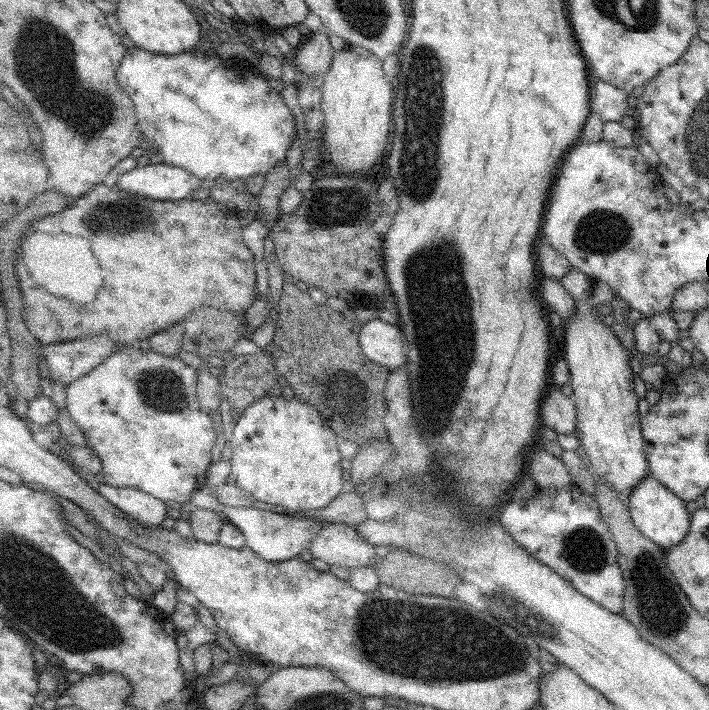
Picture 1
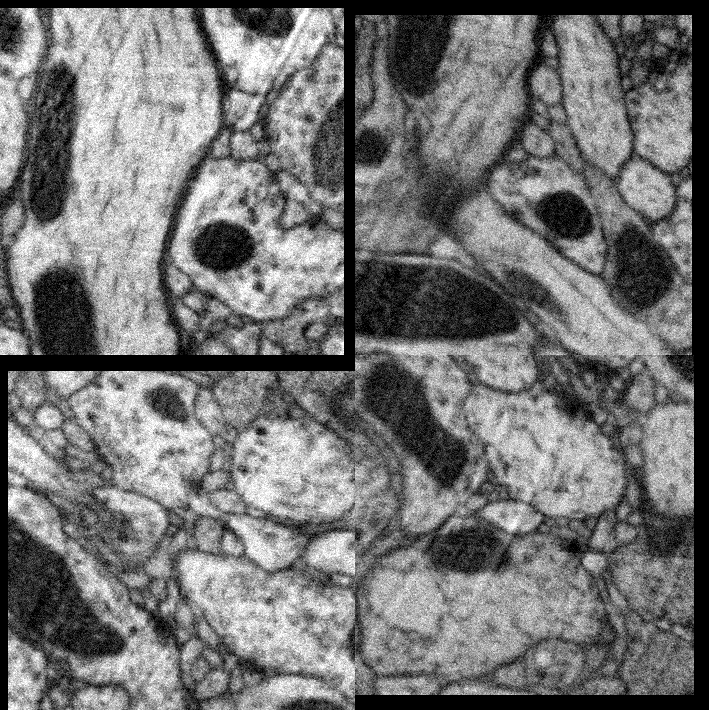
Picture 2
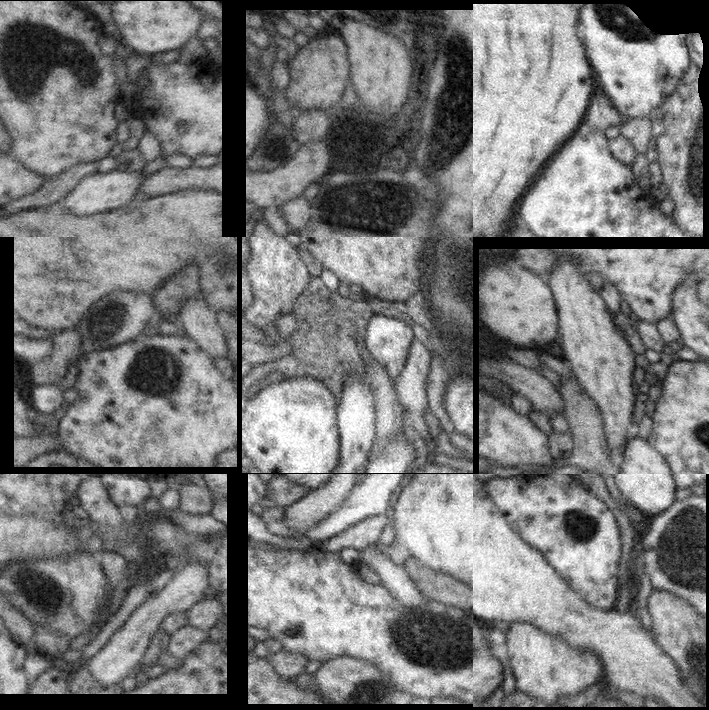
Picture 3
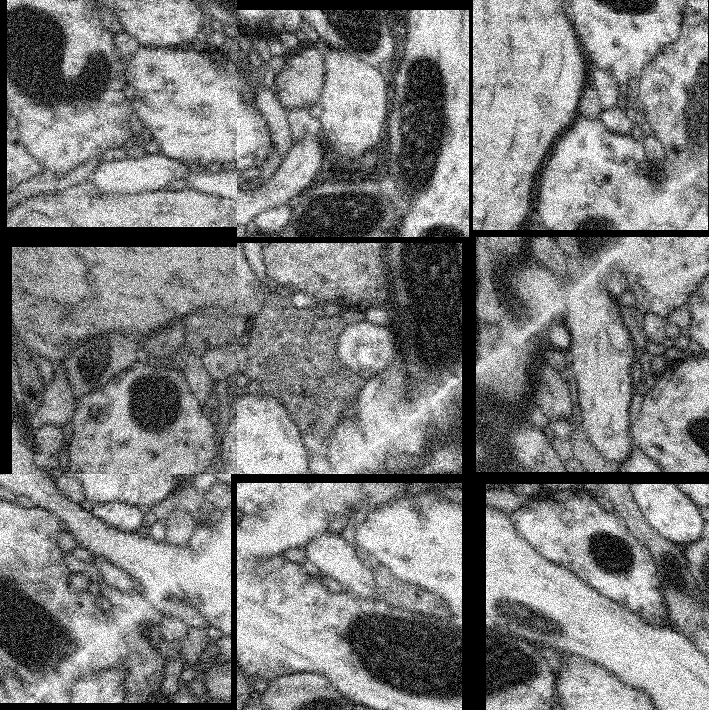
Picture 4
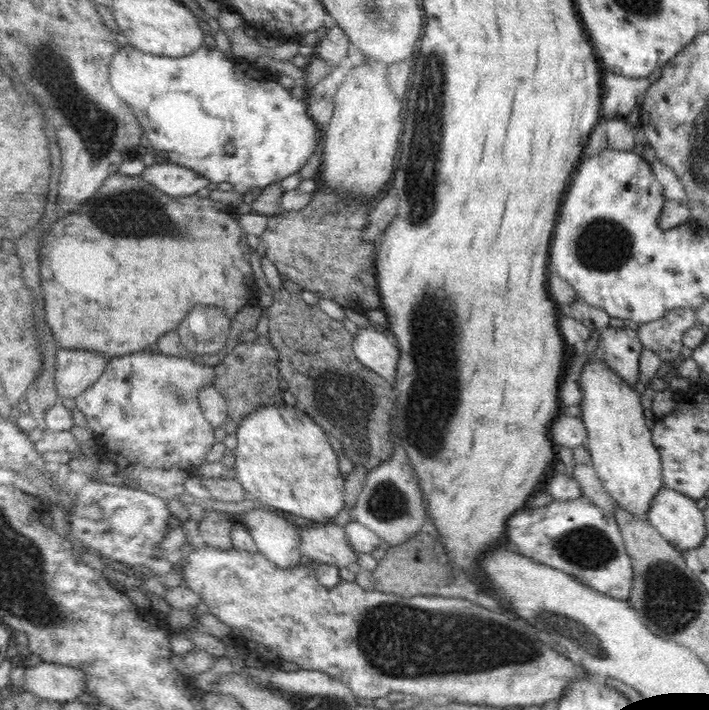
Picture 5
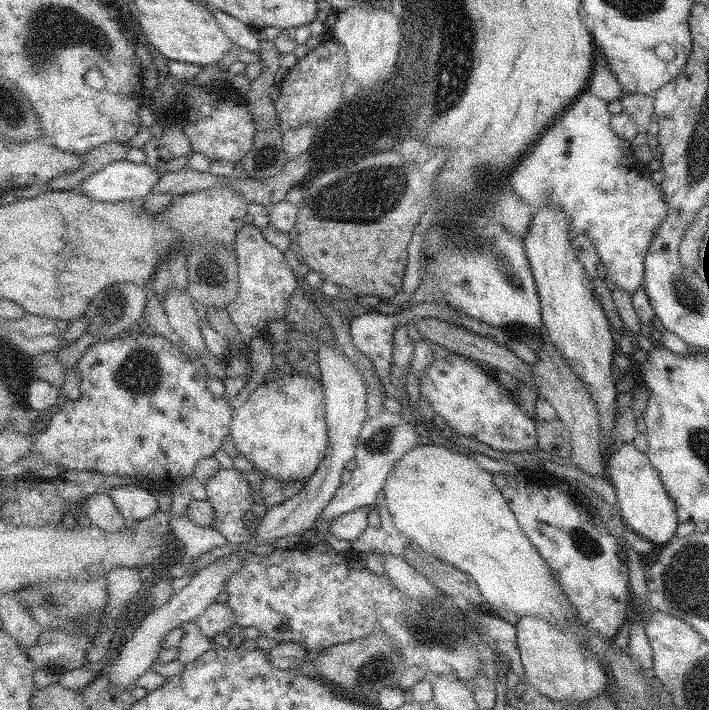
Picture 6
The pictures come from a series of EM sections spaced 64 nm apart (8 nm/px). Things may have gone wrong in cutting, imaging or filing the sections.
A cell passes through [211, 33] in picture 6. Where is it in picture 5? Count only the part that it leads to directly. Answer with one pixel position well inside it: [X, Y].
[156, 23]

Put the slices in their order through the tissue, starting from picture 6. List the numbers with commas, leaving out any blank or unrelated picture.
6, 3, 4, 1, 2, 5

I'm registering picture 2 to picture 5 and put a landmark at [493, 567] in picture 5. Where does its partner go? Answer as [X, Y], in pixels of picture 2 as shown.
[476, 224]

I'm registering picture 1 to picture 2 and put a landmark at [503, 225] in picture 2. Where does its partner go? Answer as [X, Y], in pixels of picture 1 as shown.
[519, 566]

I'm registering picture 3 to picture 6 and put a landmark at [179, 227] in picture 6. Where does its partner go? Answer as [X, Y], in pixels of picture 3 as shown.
[155, 232]

